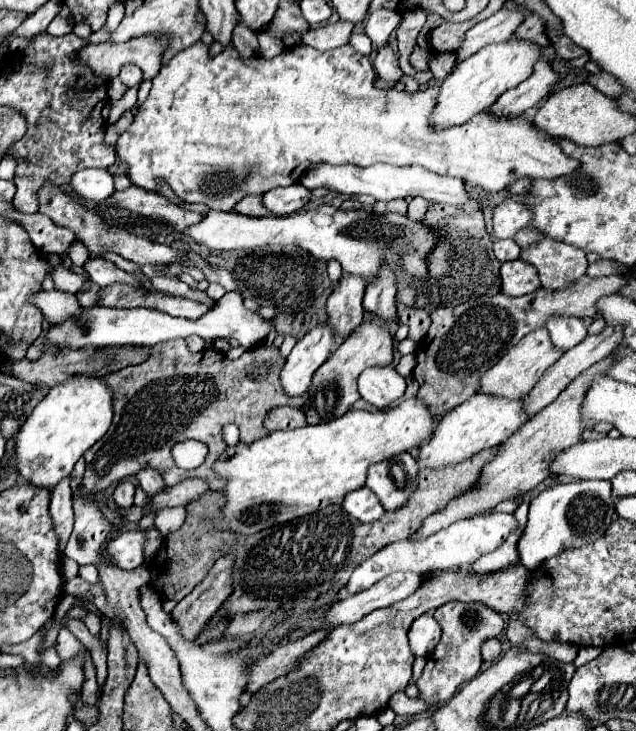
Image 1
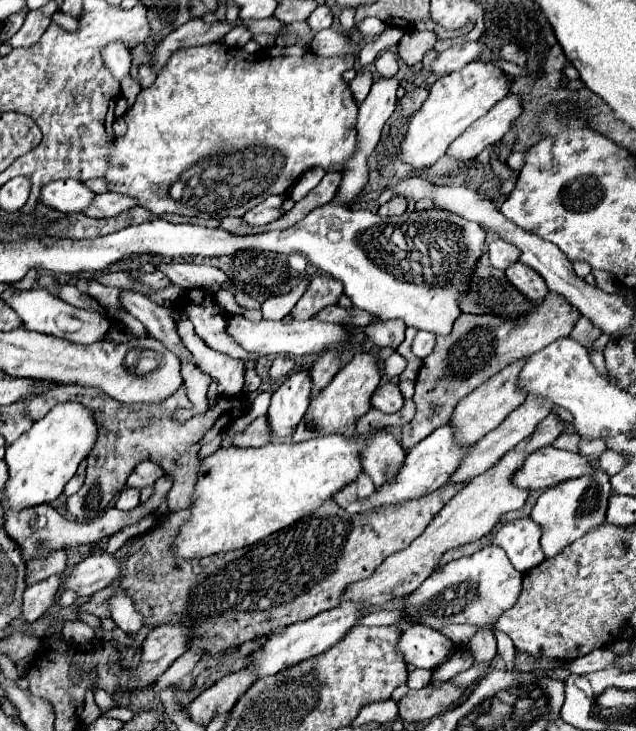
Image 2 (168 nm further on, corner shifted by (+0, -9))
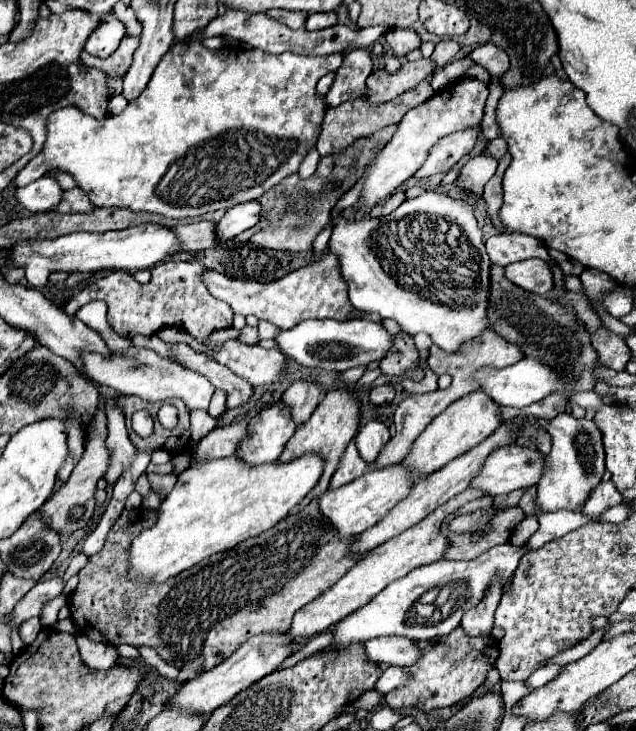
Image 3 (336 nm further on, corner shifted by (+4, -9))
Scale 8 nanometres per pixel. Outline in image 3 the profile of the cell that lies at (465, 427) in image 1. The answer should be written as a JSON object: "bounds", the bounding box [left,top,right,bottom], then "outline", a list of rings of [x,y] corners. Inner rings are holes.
{"bounds":[318,465,414,537],"outline":[[[392,465],[386,469],[372,469],[370,473],[354,479],[354,483],[346,483],[346,487],[328,489],[318,499],[318,509],[330,521],[340,537],[354,537],[362,531],[376,525],[400,499],[404,499],[414,485],[414,479],[402,465]]]}

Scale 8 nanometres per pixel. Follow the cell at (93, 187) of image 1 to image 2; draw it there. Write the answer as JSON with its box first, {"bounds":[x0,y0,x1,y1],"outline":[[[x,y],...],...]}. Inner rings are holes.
{"bounds":[42,179,96,213],"outline":[[[62,179],[42,187],[42,201],[62,213],[84,213],[96,193],[78,179]]]}

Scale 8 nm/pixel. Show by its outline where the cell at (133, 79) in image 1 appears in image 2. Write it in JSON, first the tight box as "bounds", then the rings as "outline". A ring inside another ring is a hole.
{"bounds":[102,43,132,81],"outline":[[[110,43],[102,51],[102,59],[118,81],[124,81],[126,77],[130,77],[130,67],[132,67],[130,65],[130,51],[122,43]]]}

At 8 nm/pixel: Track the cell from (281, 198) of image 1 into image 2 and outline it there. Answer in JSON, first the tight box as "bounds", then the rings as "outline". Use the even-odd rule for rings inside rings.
{"bounds":[244,195,284,225],"outline":[[[270,195],[270,199],[266,199],[264,203],[260,203],[258,207],[250,209],[244,215],[244,221],[248,221],[250,225],[268,225],[276,219],[280,219],[282,213],[282,203],[284,203],[284,195]]]}

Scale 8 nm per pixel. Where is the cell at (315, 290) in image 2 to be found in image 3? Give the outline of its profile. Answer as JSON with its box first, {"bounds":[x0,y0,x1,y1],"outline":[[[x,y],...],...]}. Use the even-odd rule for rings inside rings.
{"bounds":[204,251,364,329],"outline":[[[330,251],[322,253],[320,259],[290,271],[288,275],[270,281],[270,283],[258,283],[258,281],[240,281],[240,279],[228,279],[218,271],[208,269],[204,275],[204,283],[210,289],[210,293],[216,299],[226,301],[234,313],[240,313],[244,317],[254,315],[260,321],[270,321],[280,329],[290,329],[300,321],[306,319],[336,319],[346,321],[352,317],[364,315],[364,311],[354,311],[352,303],[348,301],[348,287],[342,279],[338,257],[330,255]]]}

